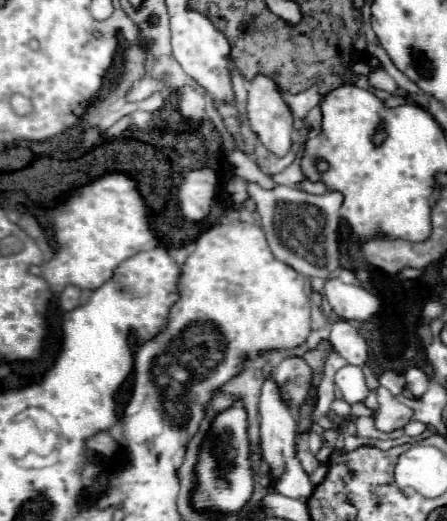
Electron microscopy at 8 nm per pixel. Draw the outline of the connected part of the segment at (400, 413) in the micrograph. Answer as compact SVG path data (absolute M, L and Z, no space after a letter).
M385 386L377 388L377 398L379 410L375 414L375 424L379 430L393 432L397 428L403 428L413 418L413 410L399 402L399 398L393 396Z

